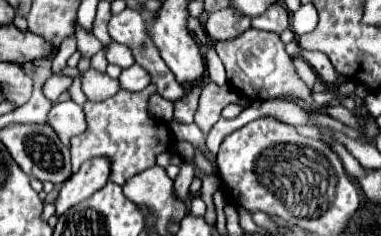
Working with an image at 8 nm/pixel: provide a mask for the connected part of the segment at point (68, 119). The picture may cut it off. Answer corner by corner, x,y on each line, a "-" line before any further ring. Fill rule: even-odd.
59,102
49,110
47,124
57,132
61,142
70,148
70,138
85,130
85,114
83,108
75,102

